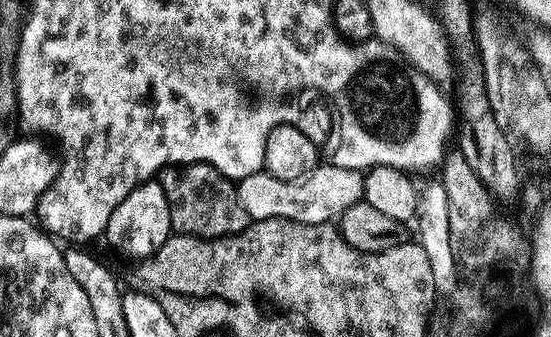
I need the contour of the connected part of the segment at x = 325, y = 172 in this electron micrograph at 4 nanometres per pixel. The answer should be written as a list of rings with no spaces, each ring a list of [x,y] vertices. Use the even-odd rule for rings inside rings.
[[[319,164],[314,171],[296,182],[280,180],[276,176],[259,172],[241,179],[237,183],[240,204],[252,220],[287,218],[293,222],[316,224],[330,222],[341,216],[364,198],[364,174],[360,170],[349,170],[340,166]]]

